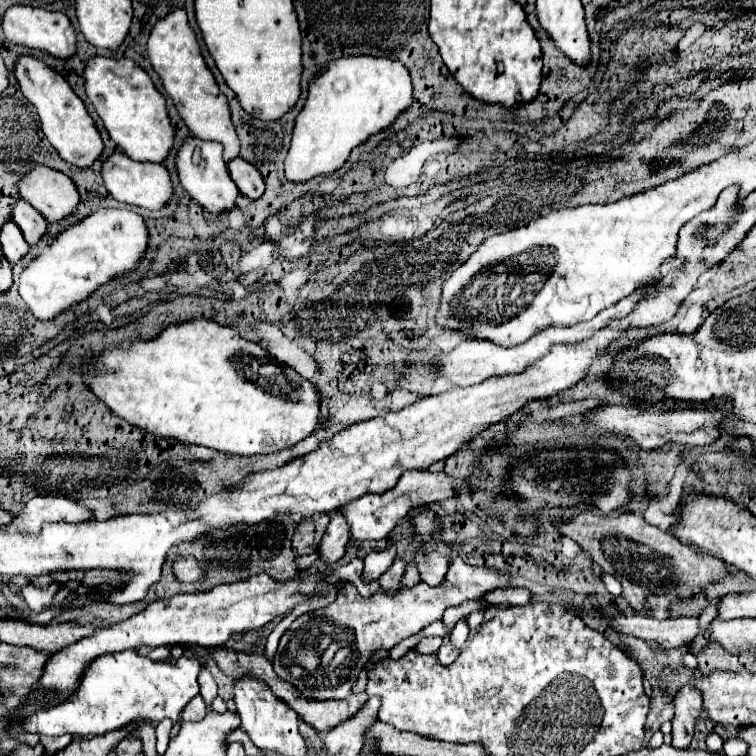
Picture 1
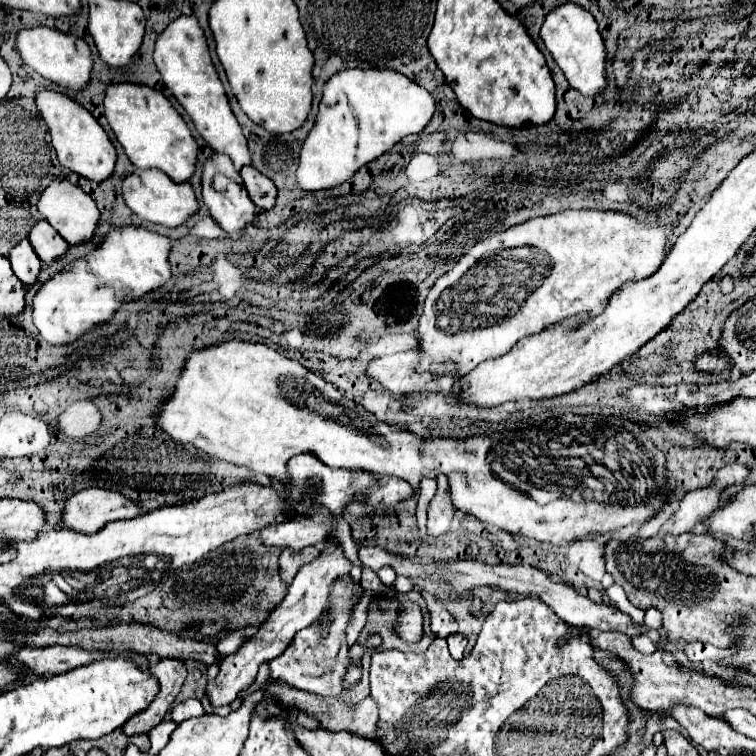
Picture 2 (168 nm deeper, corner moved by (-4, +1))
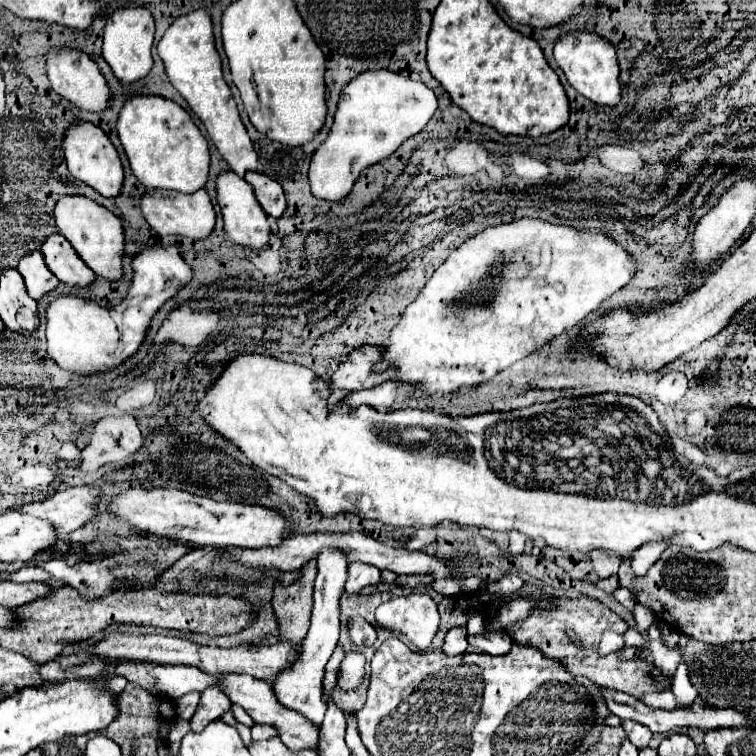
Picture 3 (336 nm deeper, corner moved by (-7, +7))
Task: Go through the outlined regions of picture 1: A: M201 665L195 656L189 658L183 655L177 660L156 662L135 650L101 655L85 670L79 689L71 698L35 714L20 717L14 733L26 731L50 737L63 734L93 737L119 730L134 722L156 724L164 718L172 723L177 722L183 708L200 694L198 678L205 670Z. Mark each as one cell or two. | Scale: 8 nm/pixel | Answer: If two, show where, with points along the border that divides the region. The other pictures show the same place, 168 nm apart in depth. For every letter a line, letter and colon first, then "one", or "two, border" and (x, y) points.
A: one

